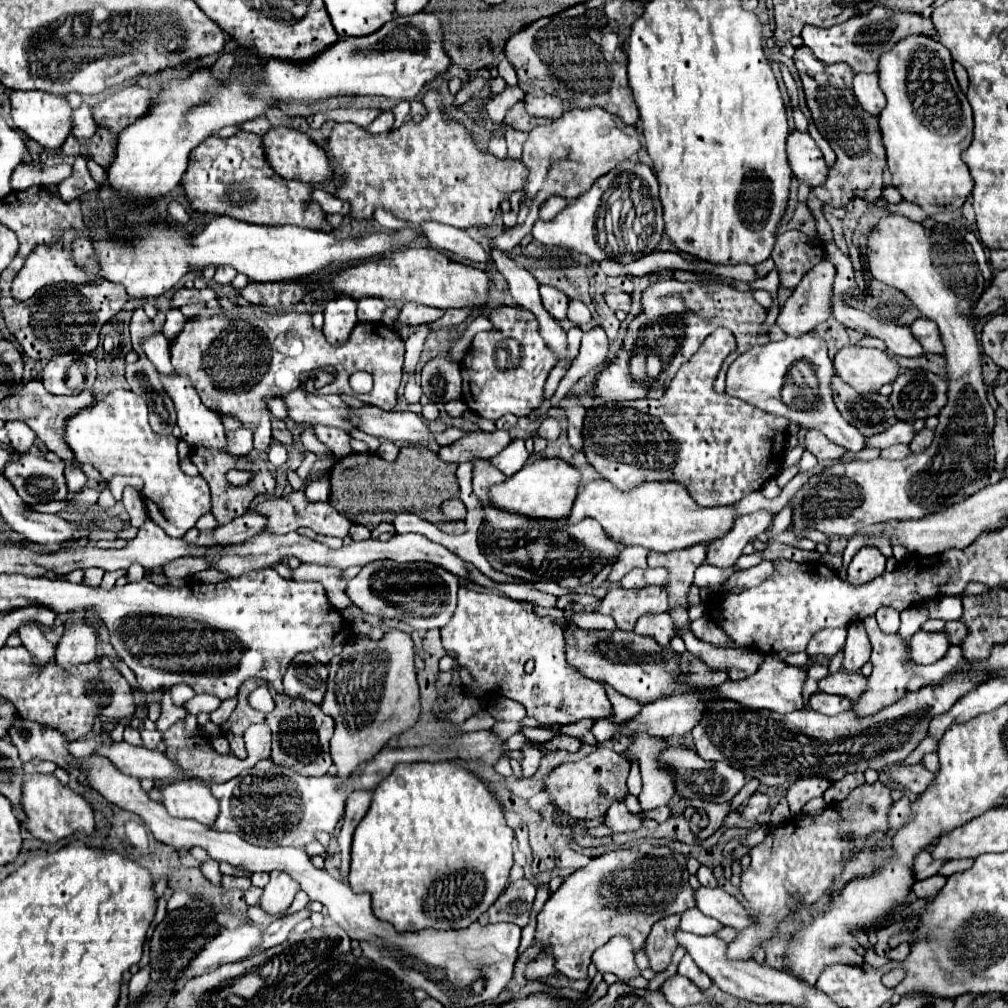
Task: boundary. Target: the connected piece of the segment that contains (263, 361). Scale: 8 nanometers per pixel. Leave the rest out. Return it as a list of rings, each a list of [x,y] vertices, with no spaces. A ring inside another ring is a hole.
[[[259,313],[249,315],[247,319],[231,317],[231,315],[215,315],[215,317],[195,317],[189,319],[183,327],[183,331],[175,337],[171,345],[171,363],[173,367],[189,377],[191,385],[195,387],[197,395],[201,397],[203,405],[207,405],[211,411],[219,415],[235,415],[241,421],[253,421],[253,437],[255,437],[255,449],[267,451],[271,441],[271,419],[269,411],[265,407],[263,397],[279,397],[283,393],[291,393],[291,389],[299,387],[301,373],[317,369],[317,367],[333,367],[337,369],[337,379],[343,381],[343,393],[355,395],[349,387],[349,377],[355,371],[365,371],[373,377],[373,389],[365,395],[359,395],[359,401],[367,405],[375,405],[379,409],[391,411],[397,401],[397,389],[401,385],[401,373],[403,373],[403,355],[405,355],[405,343],[399,337],[395,329],[389,329],[383,323],[357,323],[349,341],[341,347],[333,347],[325,341],[323,333],[313,327],[309,313],[283,313],[283,315],[271,315],[271,313]]]

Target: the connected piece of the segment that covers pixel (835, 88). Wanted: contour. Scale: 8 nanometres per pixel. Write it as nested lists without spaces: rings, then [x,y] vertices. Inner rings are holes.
[[[805,45],[795,49],[793,61],[795,61],[795,67],[797,67],[801,83],[803,83],[803,91],[805,91],[807,107],[813,115],[813,123],[817,125],[819,133],[825,137],[825,141],[831,145],[831,149],[837,155],[837,163],[829,169],[827,181],[821,187],[811,189],[811,193],[807,197],[807,205],[817,223],[817,233],[819,233],[821,241],[827,243],[833,239],[833,235],[831,235],[829,223],[823,217],[821,207],[823,205],[845,207],[855,197],[865,199],[867,203],[879,201],[881,191],[883,191],[883,171],[887,167],[885,147],[881,141],[877,117],[865,113],[853,93],[851,81],[853,81],[855,73],[851,71],[849,65],[845,65],[845,63],[827,65],[827,63],[819,61],[817,57],[813,57],[811,49],[807,49]]]

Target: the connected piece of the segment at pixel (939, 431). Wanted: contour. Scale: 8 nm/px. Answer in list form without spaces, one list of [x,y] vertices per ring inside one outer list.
[[[903,215],[883,217],[867,237],[867,269],[869,273],[885,285],[893,285],[903,291],[923,313],[923,317],[939,325],[945,343],[945,361],[949,371],[949,391],[947,405],[939,413],[939,425],[935,429],[935,439],[923,453],[911,453],[901,461],[873,459],[873,461],[841,461],[825,467],[821,473],[809,477],[809,481],[791,497],[791,525],[797,539],[805,539],[805,529],[817,529],[827,537],[853,537],[861,527],[873,523],[887,523],[899,519],[921,519],[929,513],[937,513],[947,505],[959,503],[971,493],[977,493],[987,485],[989,473],[995,465],[995,451],[991,441],[991,429],[995,425],[993,409],[985,395],[985,385],[981,377],[981,351],[969,319],[969,311],[975,301],[985,291],[985,279],[979,271],[975,253],[965,241],[963,231],[953,223],[937,223],[933,229],[923,227]]]

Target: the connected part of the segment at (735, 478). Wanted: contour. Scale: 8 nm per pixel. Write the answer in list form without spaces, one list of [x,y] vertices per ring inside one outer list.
[[[717,329],[679,369],[661,399],[621,401],[589,409],[583,441],[595,471],[623,491],[643,481],[679,481],[703,507],[731,505],[747,493],[759,491],[781,469],[789,419],[715,393],[715,375],[731,351],[735,351],[735,337],[727,329]]]

